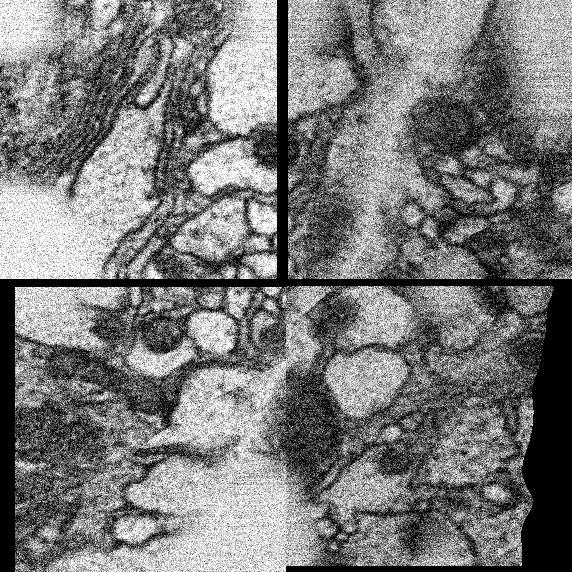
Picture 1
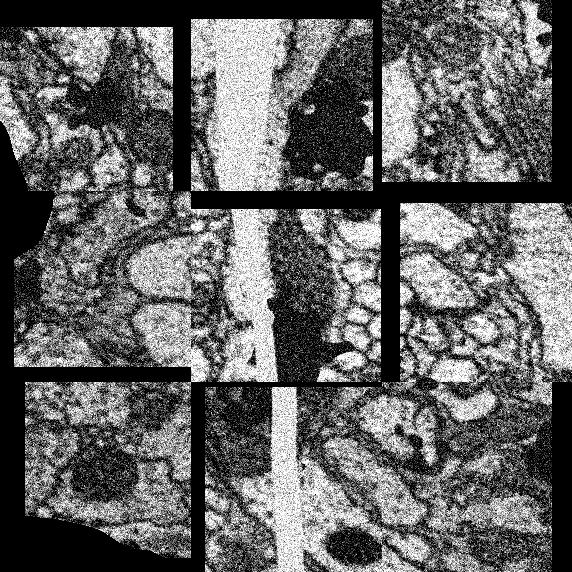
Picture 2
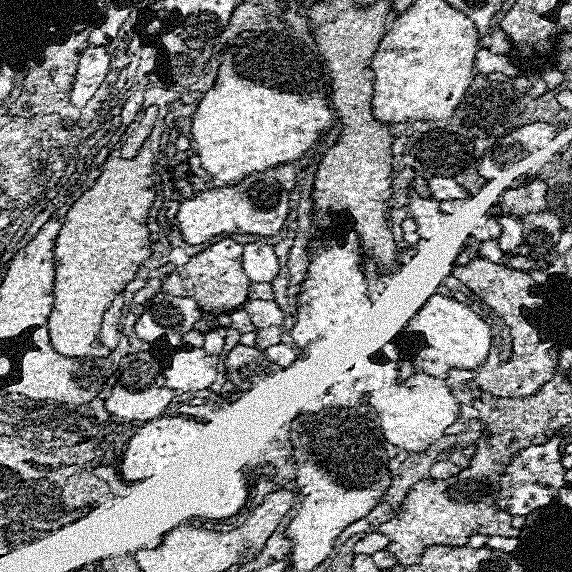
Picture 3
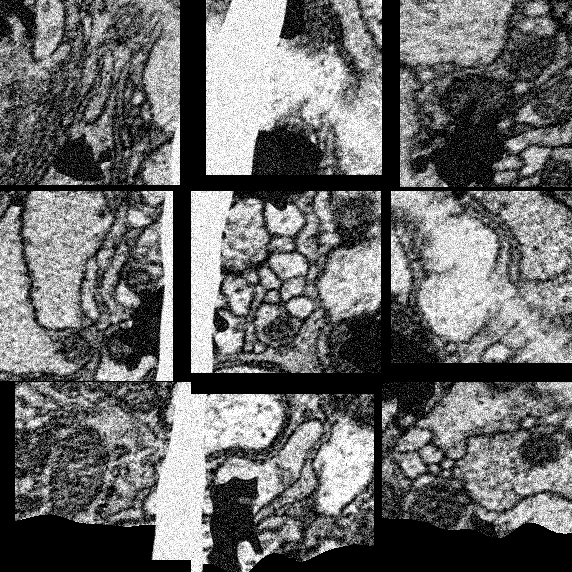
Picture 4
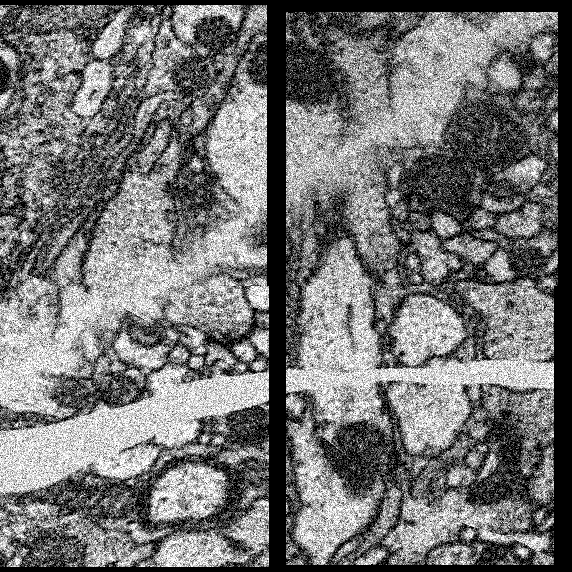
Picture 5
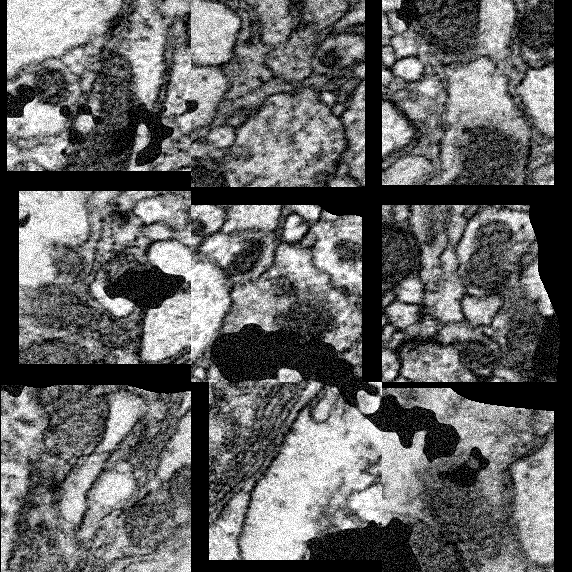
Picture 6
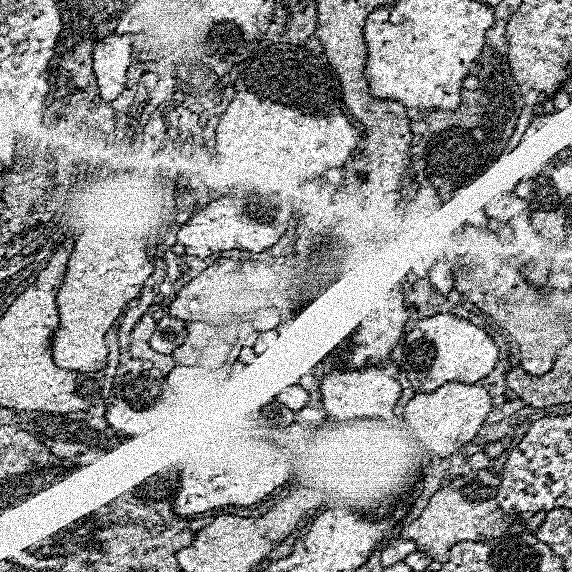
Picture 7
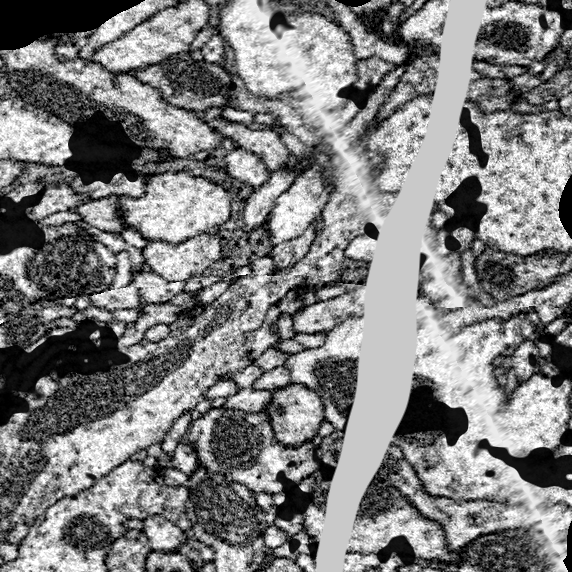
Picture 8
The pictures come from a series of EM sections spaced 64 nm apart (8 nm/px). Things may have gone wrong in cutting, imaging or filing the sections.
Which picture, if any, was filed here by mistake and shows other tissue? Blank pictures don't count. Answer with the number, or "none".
8

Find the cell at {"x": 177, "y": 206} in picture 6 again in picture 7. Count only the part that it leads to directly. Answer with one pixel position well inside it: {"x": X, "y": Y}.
{"x": 170, "y": 333}

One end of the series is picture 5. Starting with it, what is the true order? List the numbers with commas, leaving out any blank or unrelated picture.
5, 3, 4, 1, 7, 2, 6

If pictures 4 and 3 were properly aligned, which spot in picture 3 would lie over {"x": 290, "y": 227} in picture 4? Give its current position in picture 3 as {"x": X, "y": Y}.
{"x": 266, "y": 273}

